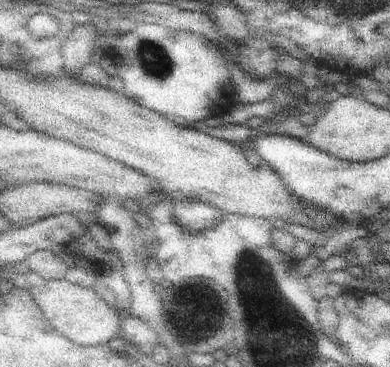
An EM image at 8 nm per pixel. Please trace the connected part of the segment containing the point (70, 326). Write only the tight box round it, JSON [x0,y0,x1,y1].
[25,272,123,346]

